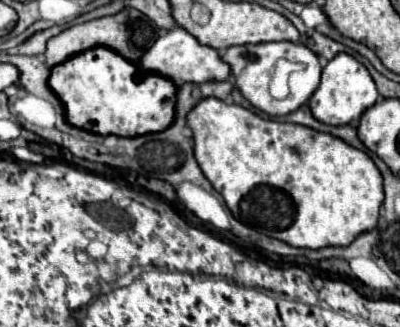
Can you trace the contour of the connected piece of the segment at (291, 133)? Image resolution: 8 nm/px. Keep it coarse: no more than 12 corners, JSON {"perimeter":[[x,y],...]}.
{"perimeter":[[200,99],[194,157],[240,223],[344,247],[384,201],[338,137]]}

